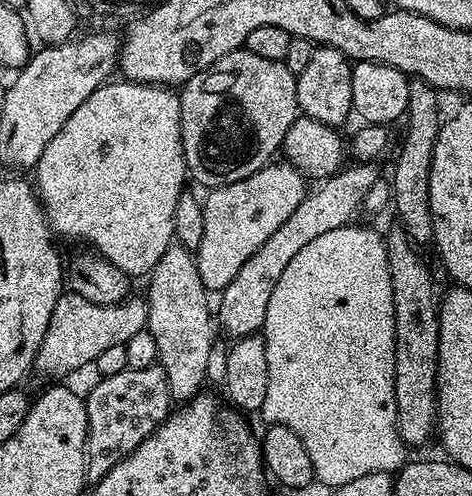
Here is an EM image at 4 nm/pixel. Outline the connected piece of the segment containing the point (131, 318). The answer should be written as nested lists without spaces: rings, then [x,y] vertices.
[[[70,291],[59,294],[57,307],[53,307],[53,315],[49,327],[45,331],[45,339],[35,356],[34,368],[40,369],[51,379],[67,379],[70,373],[90,366],[101,355],[101,351],[109,347],[123,345],[137,331],[147,328],[147,303],[142,296],[132,295],[116,305],[98,305],[89,303],[89,299],[81,299],[81,295]]]

